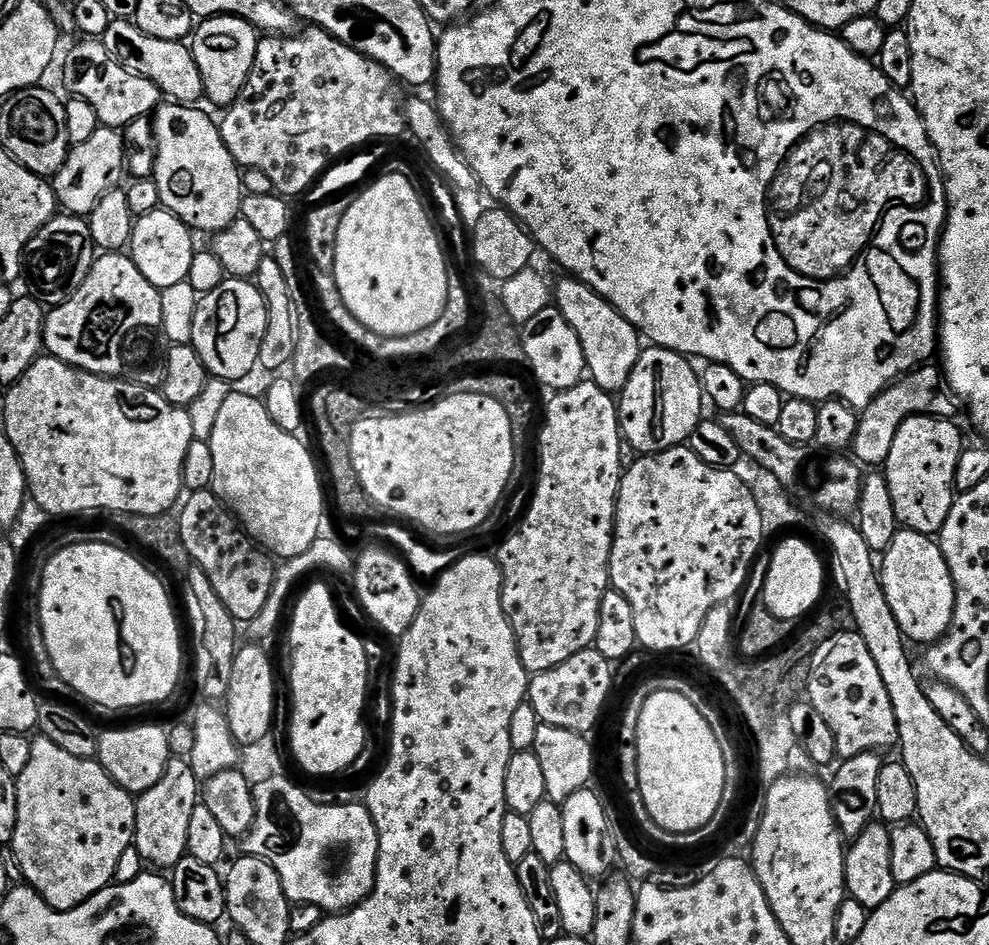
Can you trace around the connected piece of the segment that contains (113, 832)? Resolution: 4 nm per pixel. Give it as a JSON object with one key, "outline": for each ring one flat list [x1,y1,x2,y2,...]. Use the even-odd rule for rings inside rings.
{"outline":[[37,735,30,746,30,761,16,777,18,786,18,830,10,851,16,855,16,864,25,876,27,887,33,888,50,907,59,912,82,906,94,894,113,883,118,862,136,839,136,802,128,792,101,766,99,759,77,758,50,738]]}

